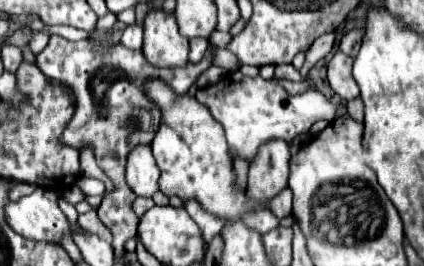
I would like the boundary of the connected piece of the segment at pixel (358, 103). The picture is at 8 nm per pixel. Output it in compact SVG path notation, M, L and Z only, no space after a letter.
M360 97L347 103L347 113L358 122L364 122L364 104Z

